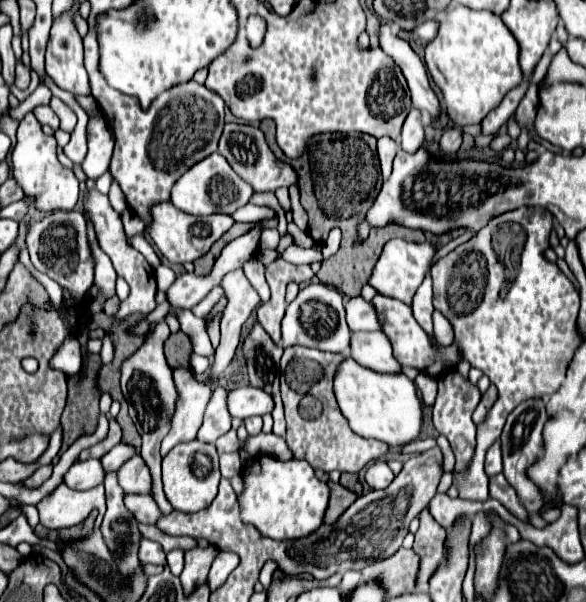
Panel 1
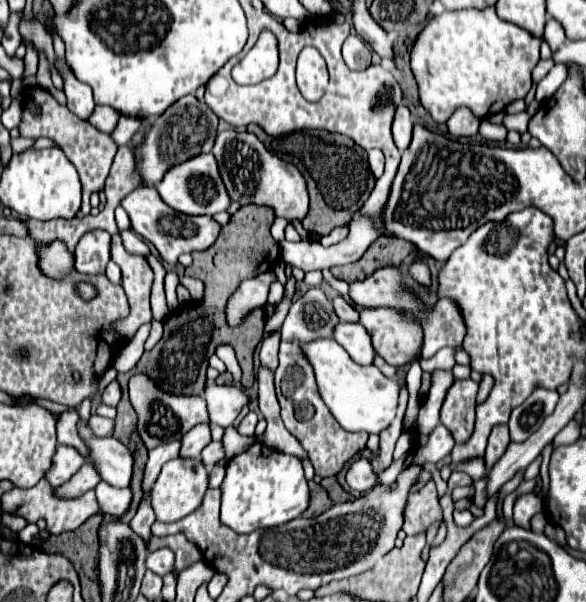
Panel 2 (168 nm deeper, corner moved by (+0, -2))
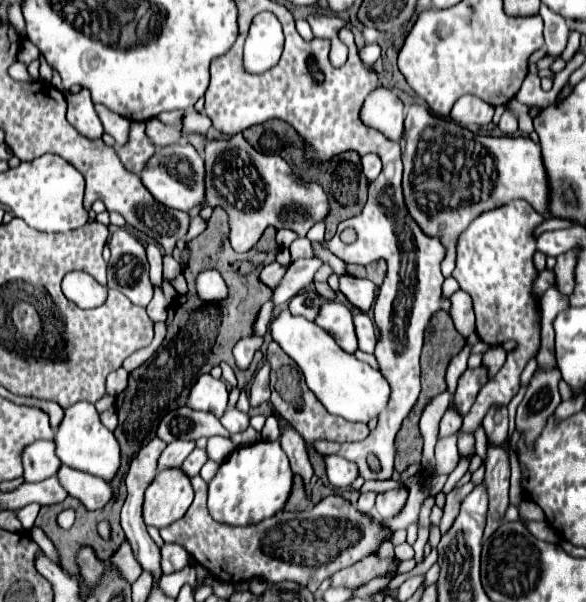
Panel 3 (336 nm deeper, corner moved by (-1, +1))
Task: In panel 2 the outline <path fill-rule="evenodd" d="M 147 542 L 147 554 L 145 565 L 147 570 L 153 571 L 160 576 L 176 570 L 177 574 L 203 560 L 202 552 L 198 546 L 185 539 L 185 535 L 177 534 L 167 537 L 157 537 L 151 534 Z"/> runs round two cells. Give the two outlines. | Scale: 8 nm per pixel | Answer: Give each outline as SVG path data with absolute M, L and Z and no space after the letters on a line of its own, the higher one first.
M151 534L150 539L146 542L147 551L150 553L162 548L168 548L173 551L177 574L181 573L185 567L203 560L202 552L200 552L198 546L191 543L189 539L185 539L183 534L167 537L157 537L157 535Z
M157 549L153 553L147 554L145 565L147 570L165 576L168 572L175 570L175 556L171 549Z

